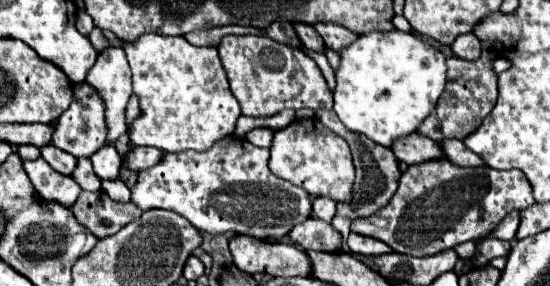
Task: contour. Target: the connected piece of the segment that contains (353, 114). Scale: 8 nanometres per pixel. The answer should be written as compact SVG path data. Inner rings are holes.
M389 31L389 33L367 33L357 37L349 47L341 51L341 63L335 73L337 87L335 87L335 113L343 121L343 125L349 131L357 131L373 139L375 143L381 143L385 147L391 147L393 139L409 135L417 129L417 125L431 113L435 107L439 95L445 89L445 55L435 47L425 43L415 33L401 33L401 31Z

